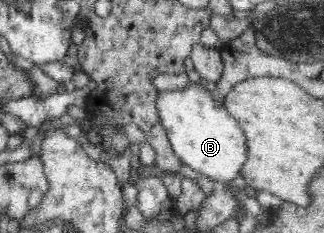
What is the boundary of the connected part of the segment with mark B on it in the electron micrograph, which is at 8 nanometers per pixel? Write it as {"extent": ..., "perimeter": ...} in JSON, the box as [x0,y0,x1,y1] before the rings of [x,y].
{"extent":[156,82,247,185],"perimeter":[[[194,82],[194,84],[188,84],[188,88],[184,88],[184,90],[158,92],[156,108],[169,143],[181,164],[186,163],[192,170],[212,178],[221,185],[234,182],[234,178],[240,175],[241,165],[245,163],[245,156],[247,155],[245,134],[237,120],[229,114],[227,109],[214,100],[213,93],[206,88],[206,82],[202,88],[200,88],[200,84]]]}

